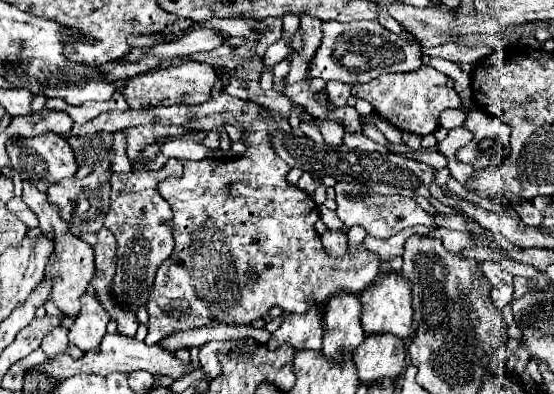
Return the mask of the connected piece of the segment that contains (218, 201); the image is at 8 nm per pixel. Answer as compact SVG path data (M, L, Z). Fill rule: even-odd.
M265 108L265 120L259 120L247 128L242 139L254 140L241 158L205 158L205 160L183 160L183 174L179 178L165 178L159 182L159 194L173 210L173 238L175 248L171 256L159 266L155 284L151 288L151 298L147 302L149 310L149 334L145 342L149 346L159 344L171 334L183 330L197 330L213 324L245 324L249 326L257 318L265 318L273 306L287 312L305 314L311 308L323 306L331 296L347 292L361 294L369 288L379 274L379 258L365 250L347 252L343 258L333 258L321 246L315 232L315 222L319 210L315 200L301 188L287 184L287 174L291 166L277 156L273 150L269 133L279 125L285 125L285 132L292 128L287 119ZM257 270L259 278L253 278Z

